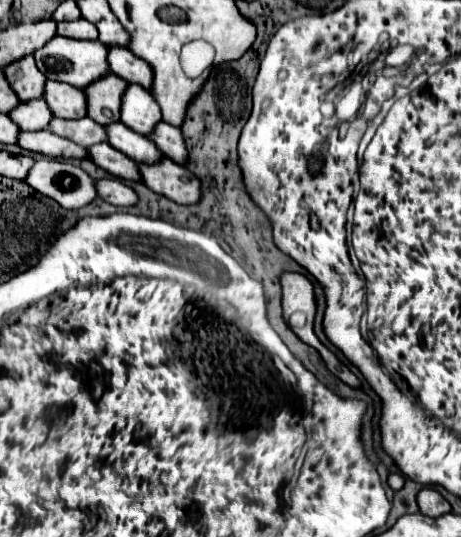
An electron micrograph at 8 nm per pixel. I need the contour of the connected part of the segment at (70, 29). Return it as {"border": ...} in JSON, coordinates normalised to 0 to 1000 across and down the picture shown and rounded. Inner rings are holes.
{"border":[[[169,35],[169,39],[139,39],[126,43],[126,65],[134,69],[152,69],[152,73],[213,73],[213,54],[187,39],[187,35]]]}

